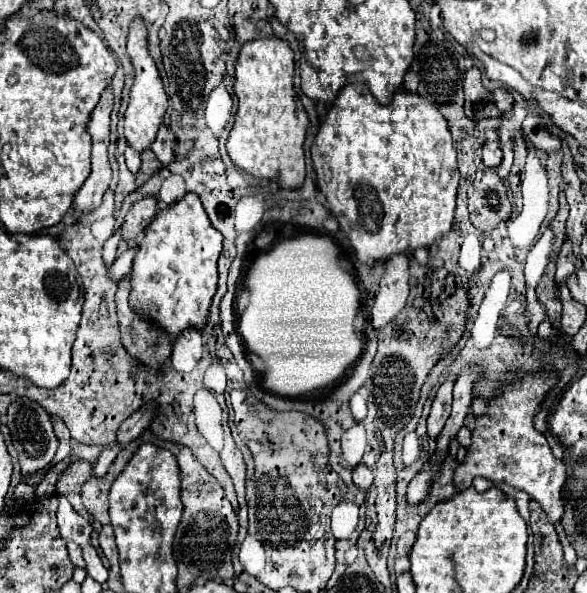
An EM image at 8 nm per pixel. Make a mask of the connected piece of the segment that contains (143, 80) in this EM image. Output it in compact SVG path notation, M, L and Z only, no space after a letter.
M136 19L132 23L132 29L130 29L130 35L128 35L128 45L126 45L126 51L132 59L132 65L136 69L136 81L132 85L132 91L130 91L130 103L128 103L128 109L124 113L124 135L126 135L126 141L130 143L130 147L134 147L138 153L144 153L146 149L150 149L150 145L154 143L154 137L158 133L158 127L162 125L164 121L164 113L168 109L168 97L164 93L164 85L162 85L162 79L160 79L160 73L152 61L152 57L148 55L148 39L146 39L146 27L142 25L140 19Z

